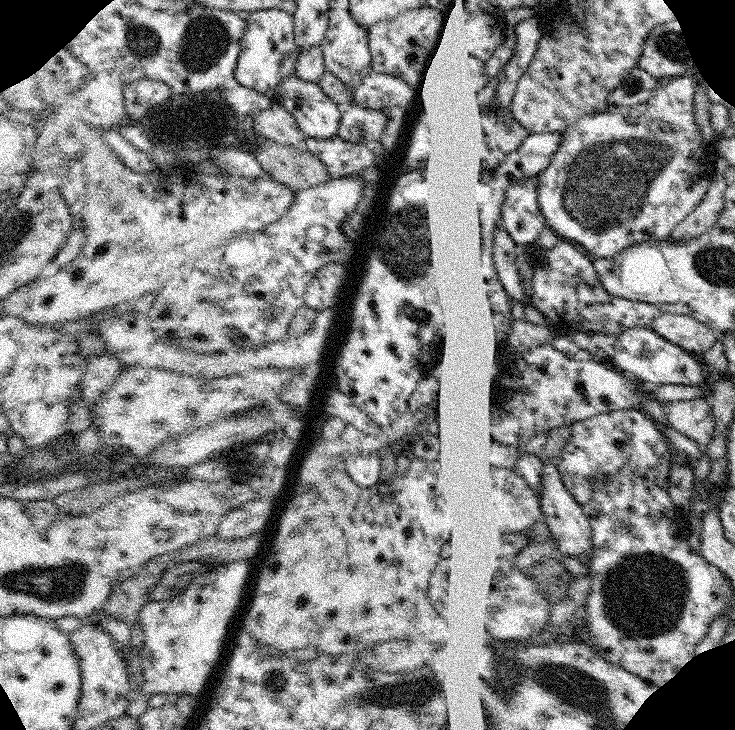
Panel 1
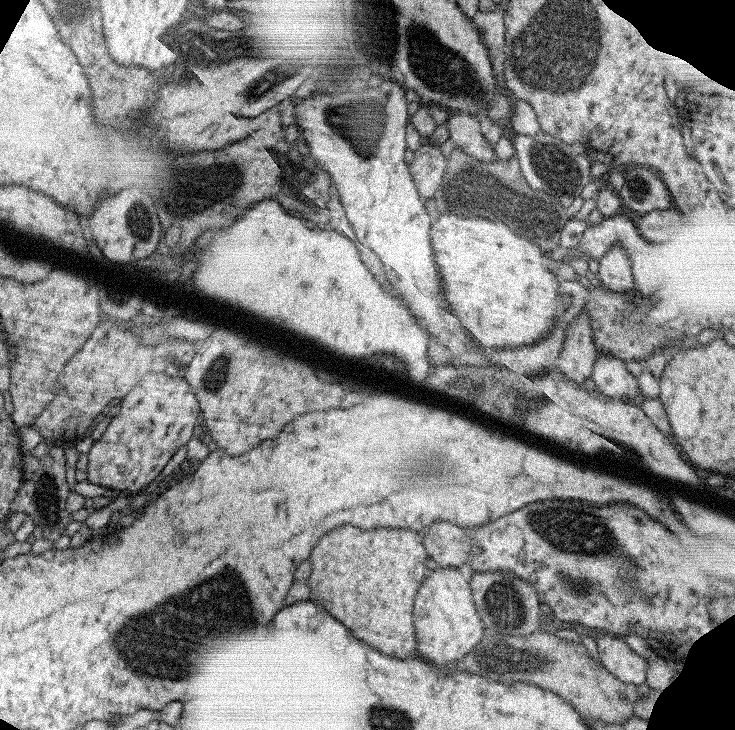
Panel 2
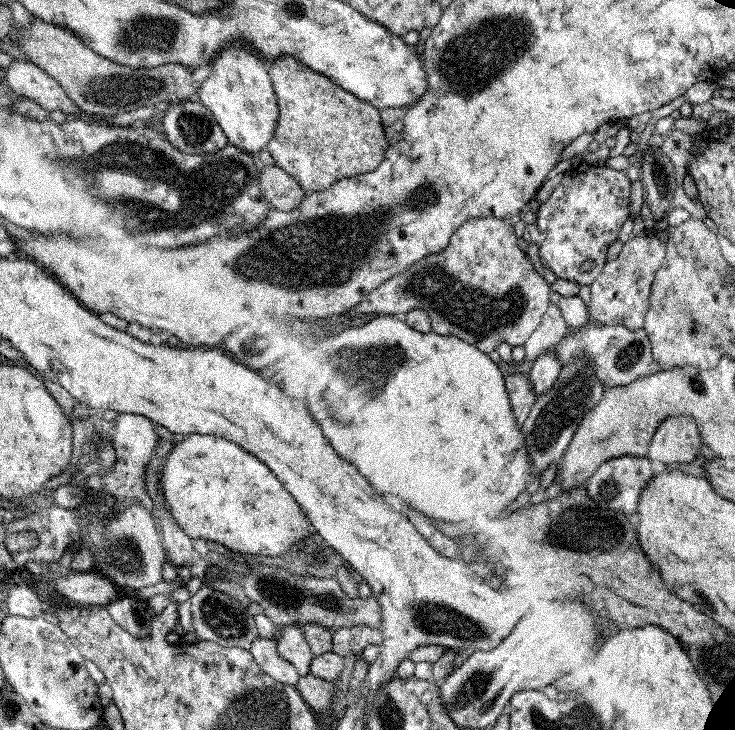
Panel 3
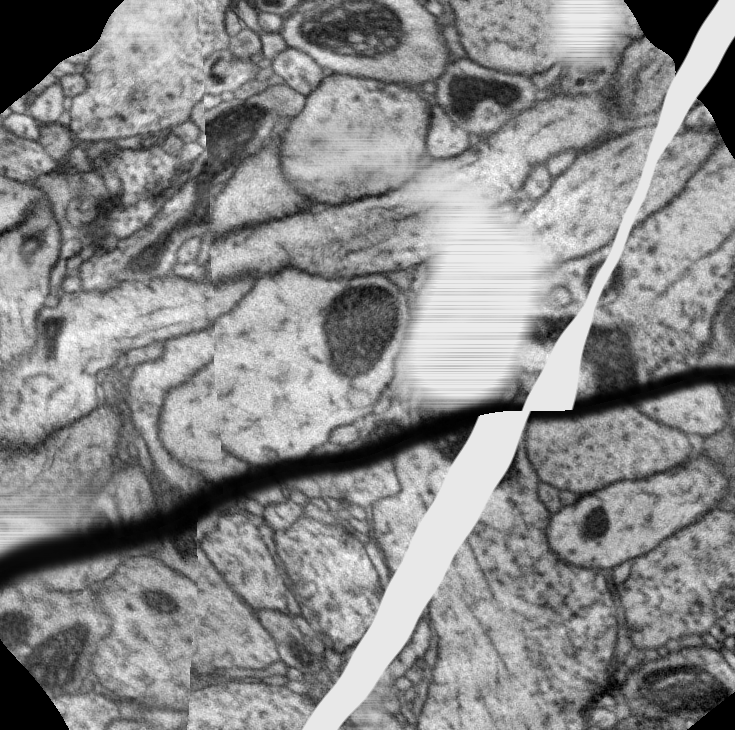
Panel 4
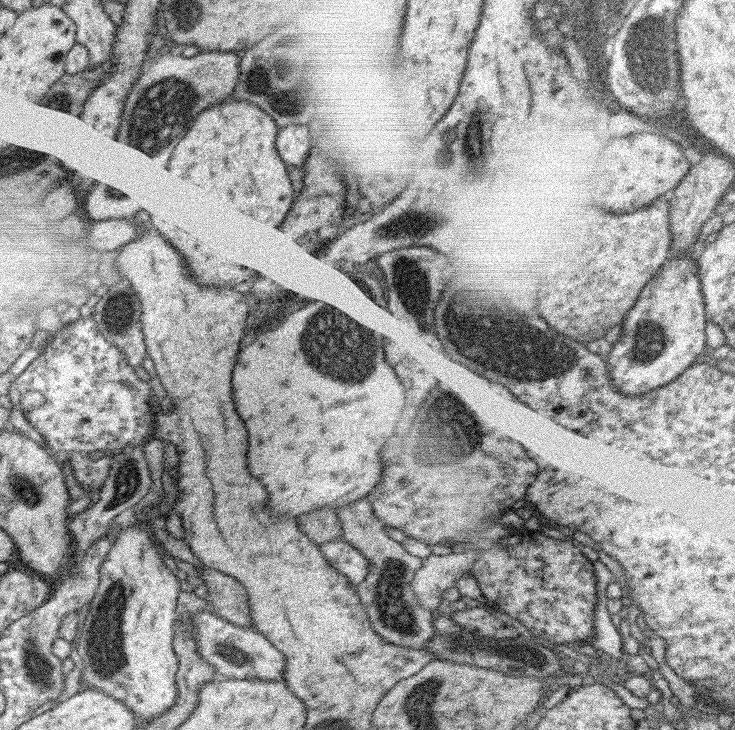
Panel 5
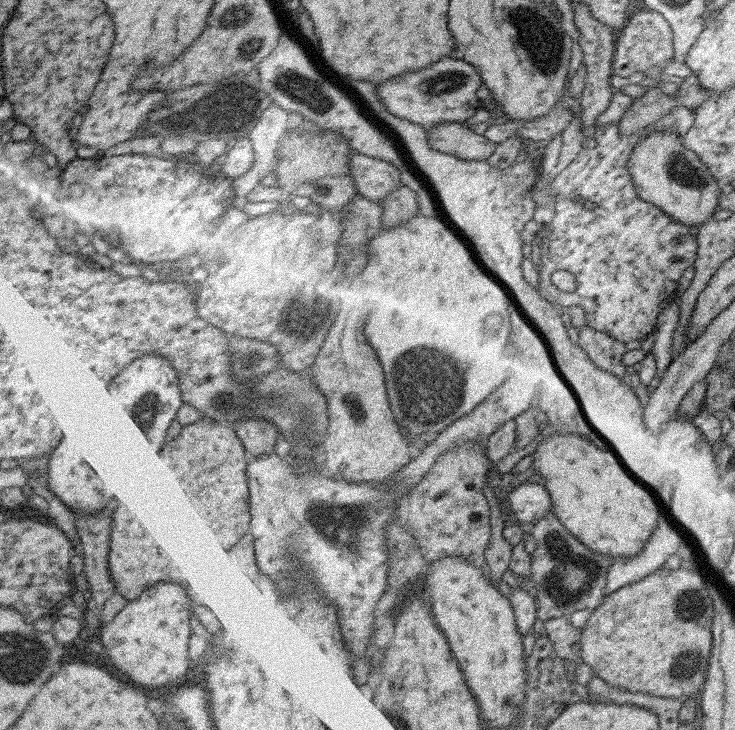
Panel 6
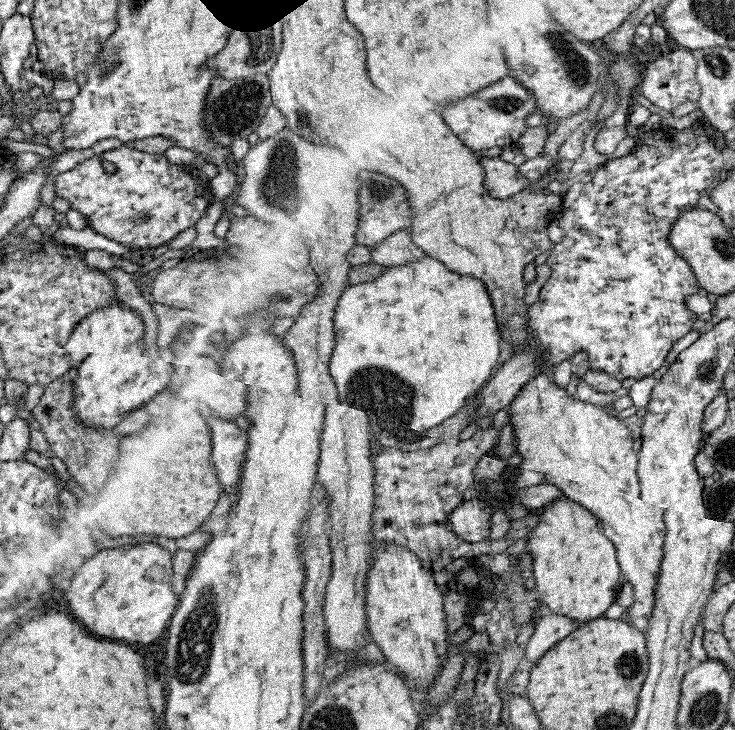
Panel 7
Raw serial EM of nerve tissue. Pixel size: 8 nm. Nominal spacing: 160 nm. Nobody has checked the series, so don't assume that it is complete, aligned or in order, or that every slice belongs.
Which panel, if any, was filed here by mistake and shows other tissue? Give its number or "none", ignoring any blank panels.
1

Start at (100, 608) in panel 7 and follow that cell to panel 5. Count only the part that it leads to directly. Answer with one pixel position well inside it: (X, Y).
(630, 173)

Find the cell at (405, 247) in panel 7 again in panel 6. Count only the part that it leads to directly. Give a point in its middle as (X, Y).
(398, 207)

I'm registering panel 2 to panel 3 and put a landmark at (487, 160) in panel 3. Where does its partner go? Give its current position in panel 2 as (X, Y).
(220, 518)

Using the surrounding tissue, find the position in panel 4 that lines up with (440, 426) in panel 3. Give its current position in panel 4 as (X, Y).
(253, 393)

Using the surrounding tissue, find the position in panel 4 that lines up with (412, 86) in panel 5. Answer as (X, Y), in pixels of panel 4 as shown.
(562, 209)

